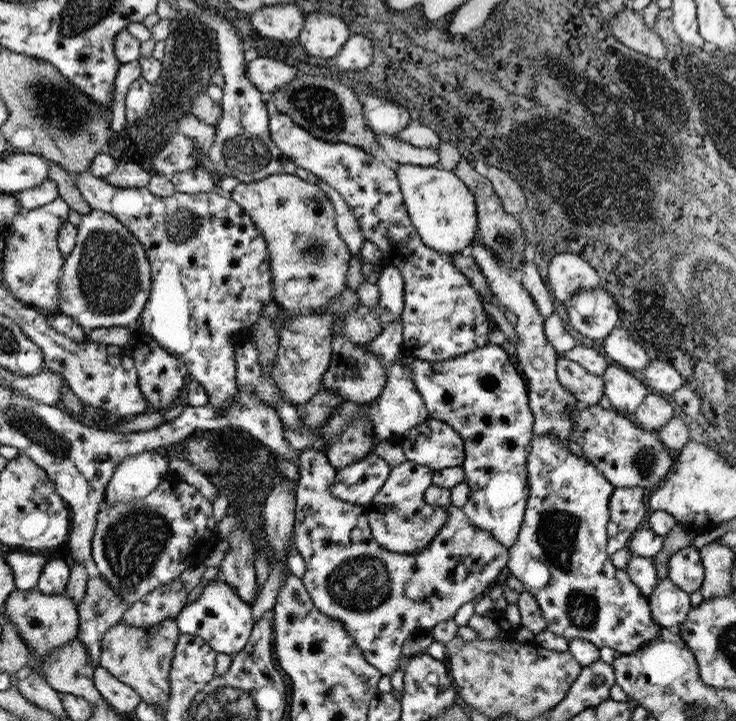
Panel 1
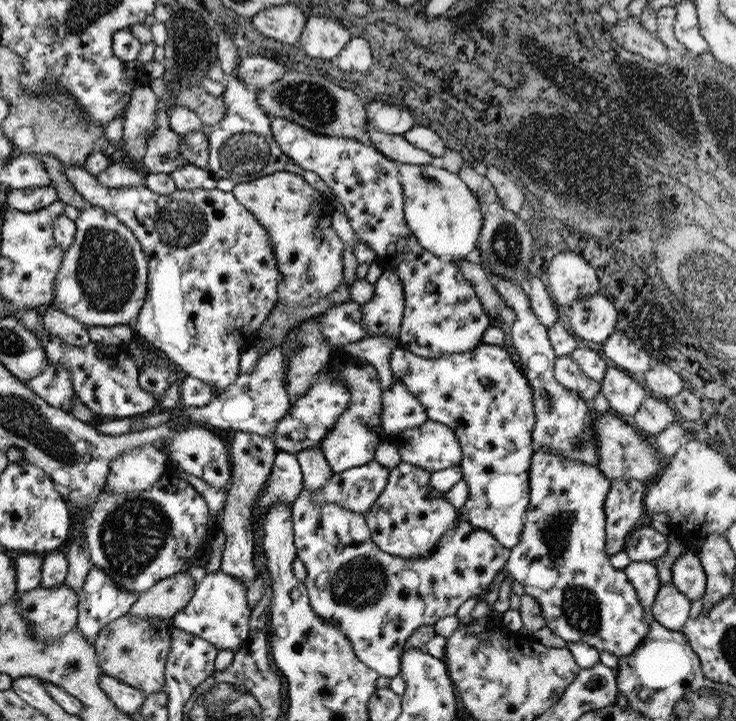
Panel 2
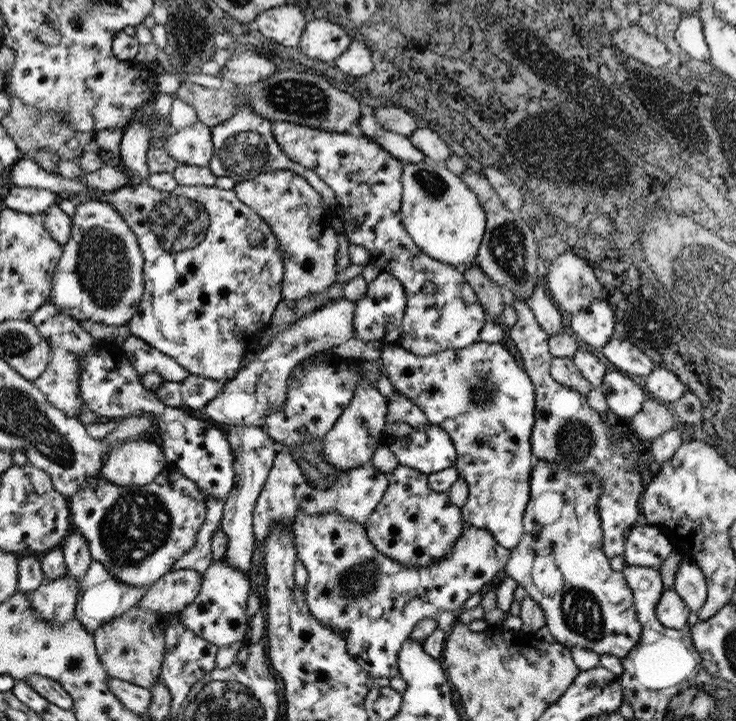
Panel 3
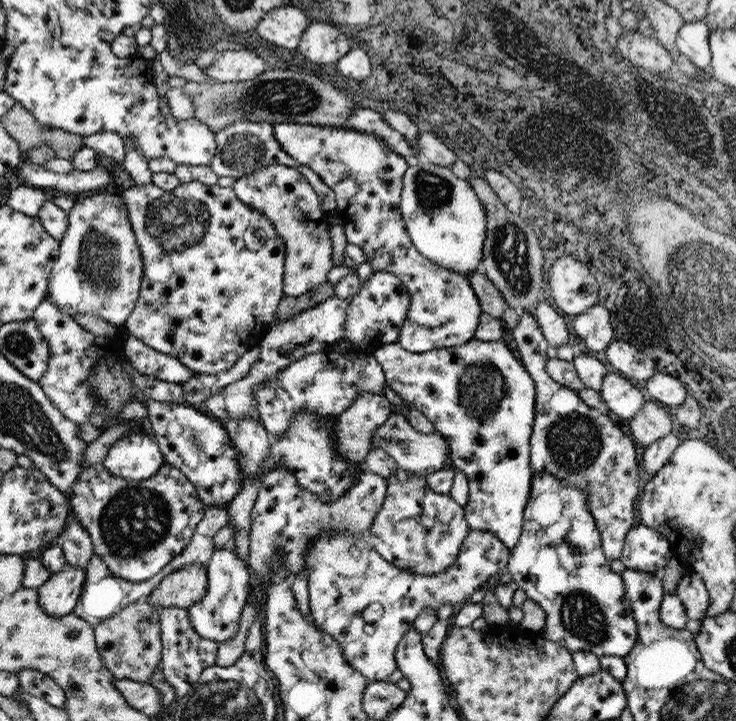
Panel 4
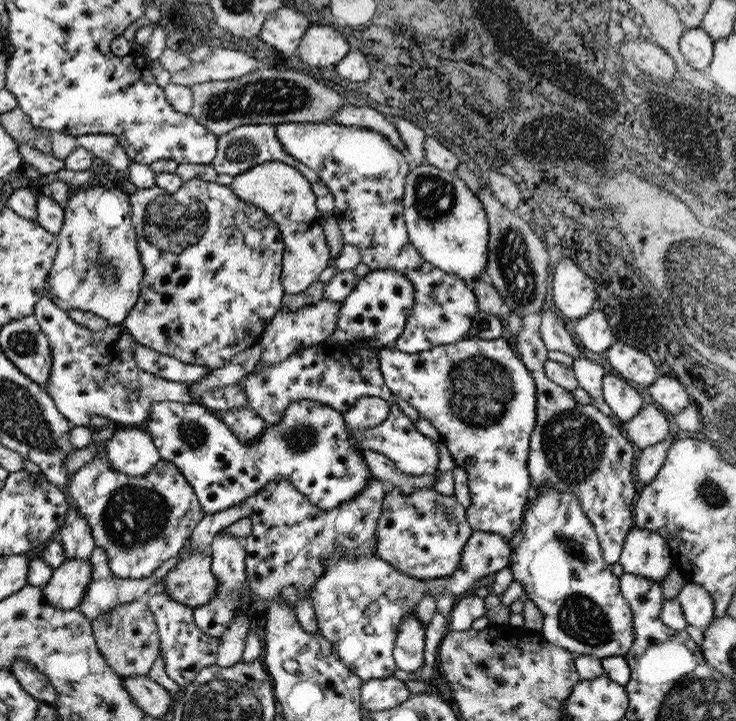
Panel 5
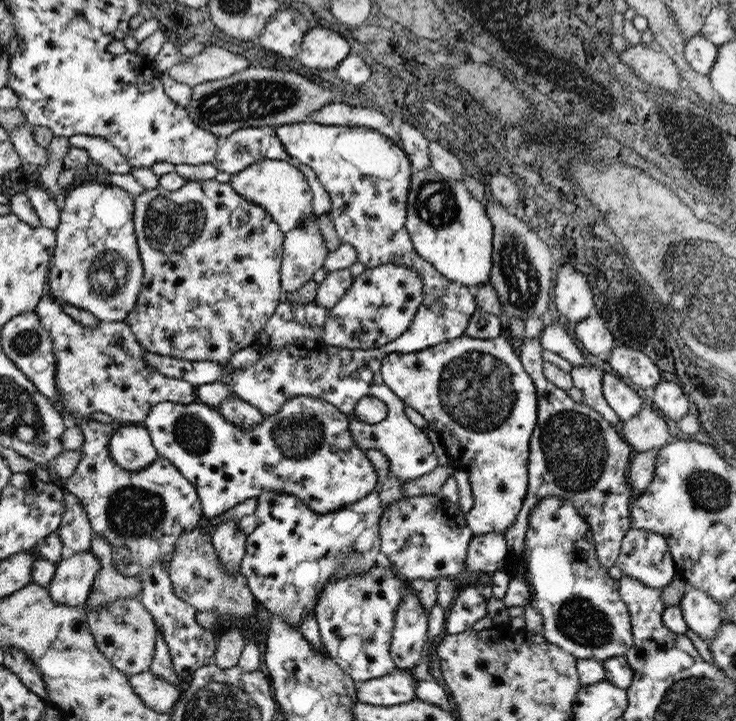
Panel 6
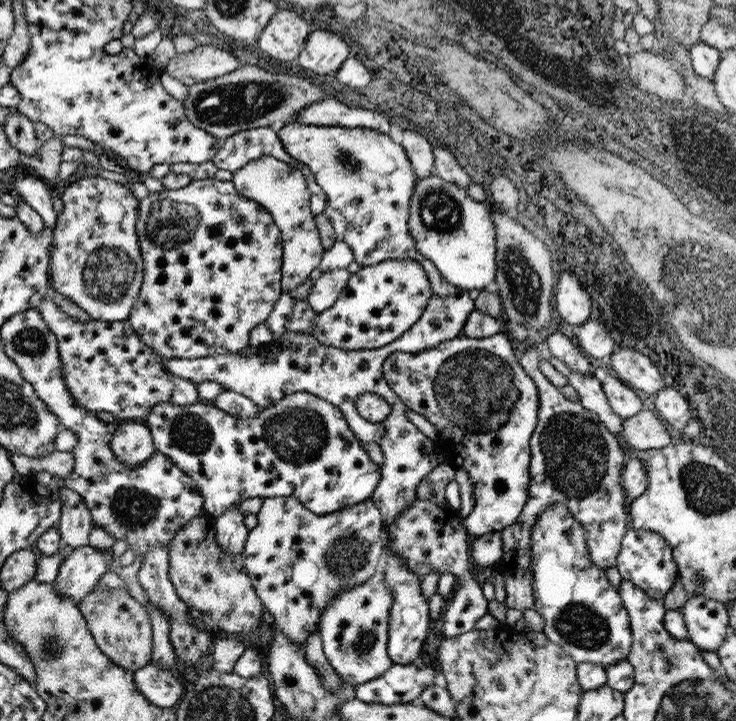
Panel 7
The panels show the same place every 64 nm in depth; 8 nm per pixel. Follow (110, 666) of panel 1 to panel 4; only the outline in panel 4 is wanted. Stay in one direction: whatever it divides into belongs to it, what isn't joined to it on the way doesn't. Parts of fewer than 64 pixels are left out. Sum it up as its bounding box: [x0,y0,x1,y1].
[93,600,163,682]

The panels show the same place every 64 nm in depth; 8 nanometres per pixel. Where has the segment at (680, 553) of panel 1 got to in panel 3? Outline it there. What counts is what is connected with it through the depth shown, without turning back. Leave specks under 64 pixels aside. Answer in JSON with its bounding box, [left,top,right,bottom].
[673,558,707,614]

